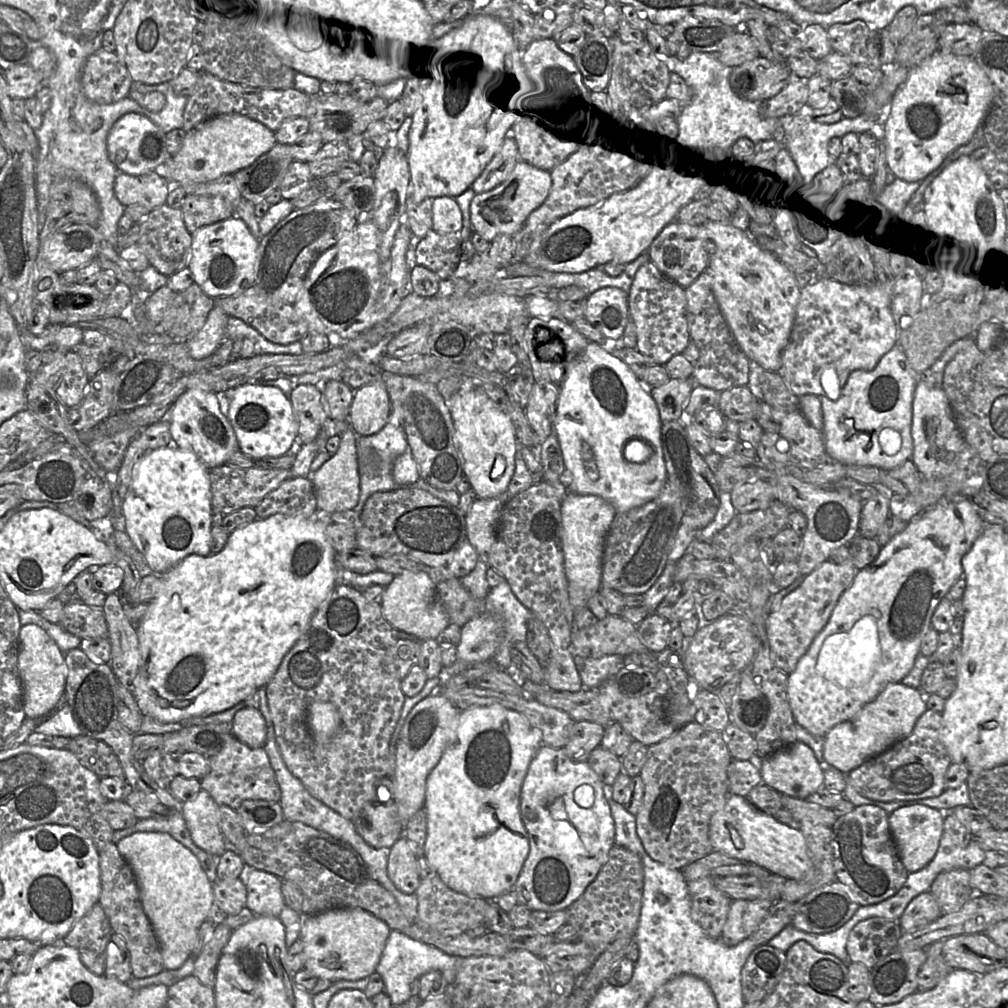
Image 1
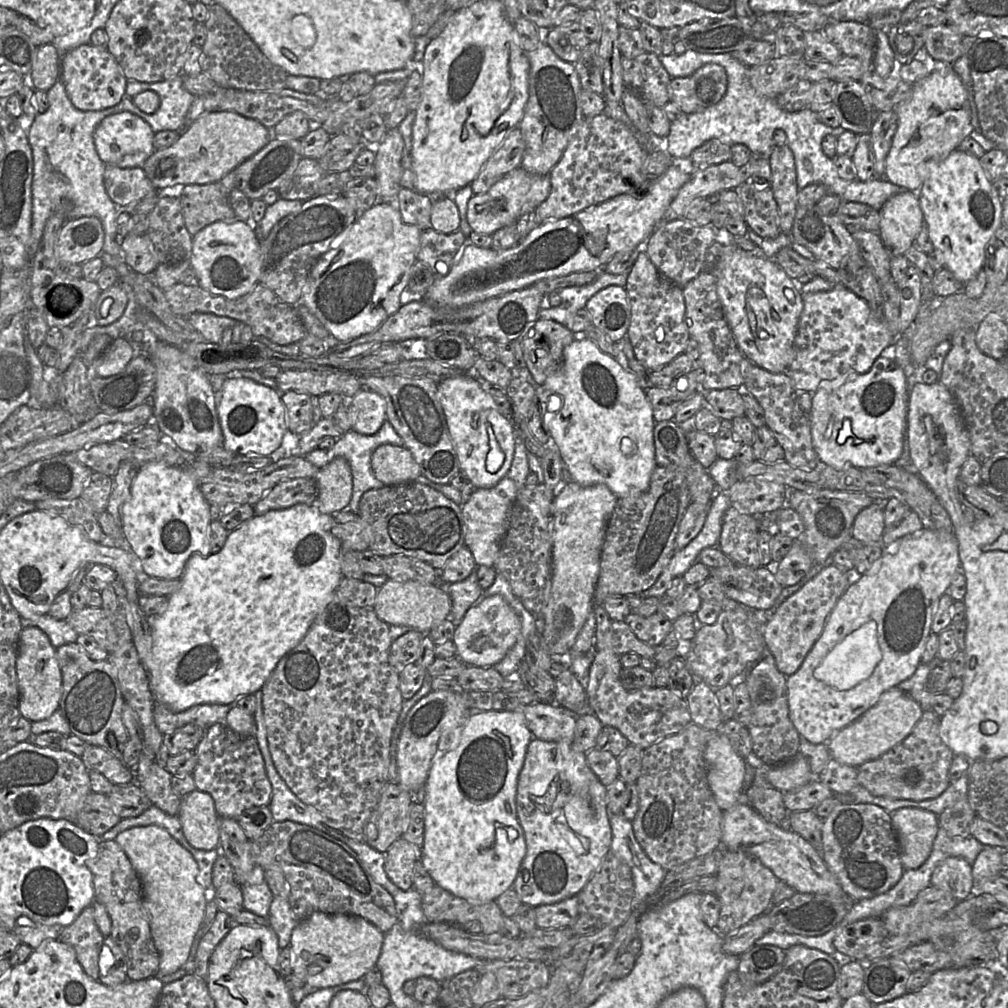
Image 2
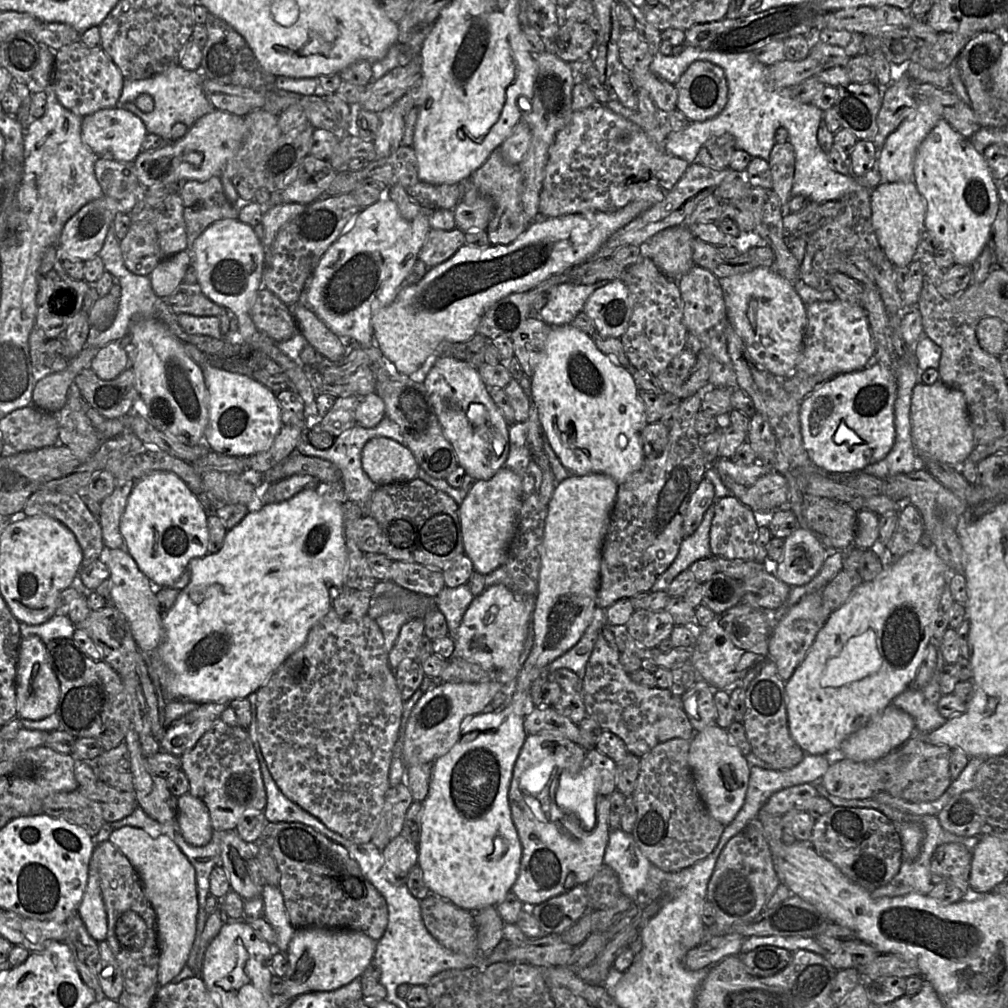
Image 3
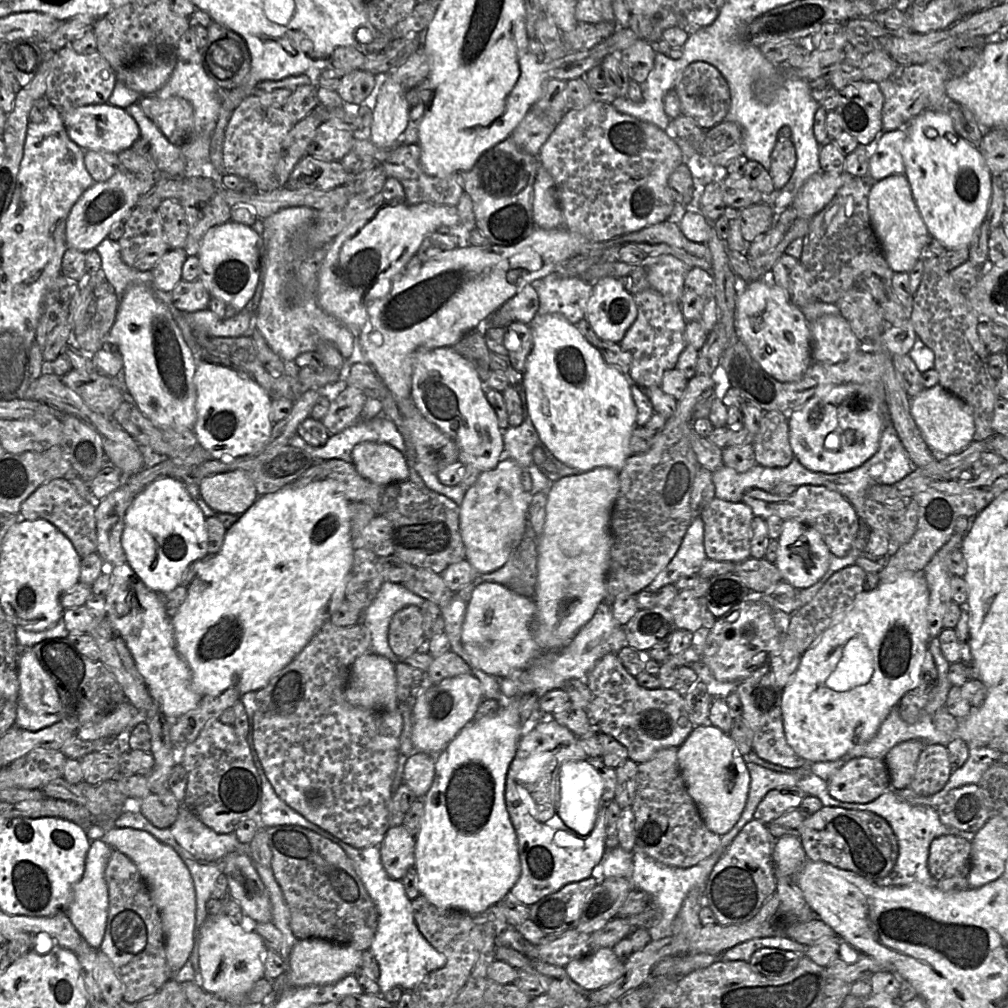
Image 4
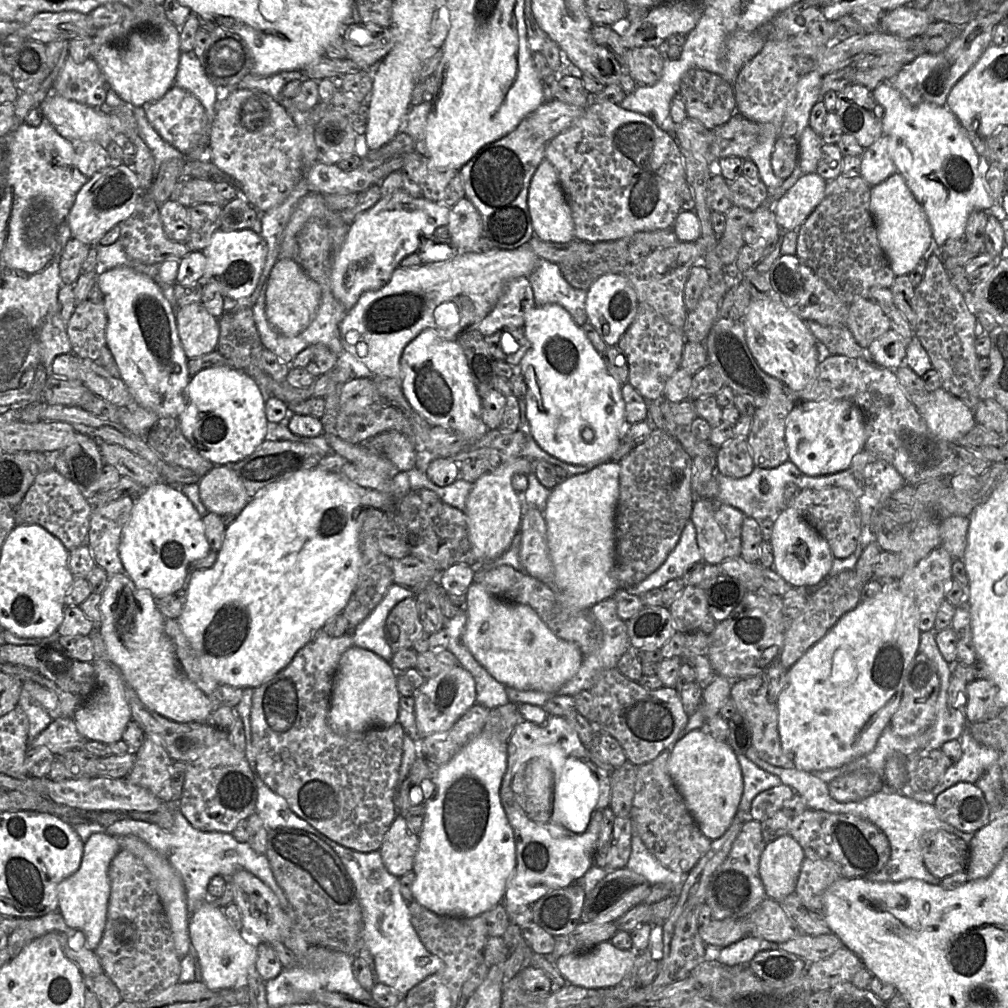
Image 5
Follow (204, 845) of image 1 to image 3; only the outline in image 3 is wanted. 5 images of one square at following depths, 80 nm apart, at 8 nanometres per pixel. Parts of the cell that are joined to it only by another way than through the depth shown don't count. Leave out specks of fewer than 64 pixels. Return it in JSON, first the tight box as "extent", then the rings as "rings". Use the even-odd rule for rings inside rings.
{"extent":[177,793,214,846],"rings":[[[186,793],[178,799],[177,819],[184,839],[195,846],[204,846],[211,840],[214,829],[205,803]]]}

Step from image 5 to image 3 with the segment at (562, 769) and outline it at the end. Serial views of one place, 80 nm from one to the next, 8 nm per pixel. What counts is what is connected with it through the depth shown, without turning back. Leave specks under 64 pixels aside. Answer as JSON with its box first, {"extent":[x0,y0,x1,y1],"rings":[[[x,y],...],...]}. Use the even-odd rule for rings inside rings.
{"extent":[556,765,601,830],"rings":[[[584,765],[577,773],[562,771],[556,792],[558,807],[575,816],[581,827],[592,830],[596,825],[596,797],[601,780],[595,766]]]}

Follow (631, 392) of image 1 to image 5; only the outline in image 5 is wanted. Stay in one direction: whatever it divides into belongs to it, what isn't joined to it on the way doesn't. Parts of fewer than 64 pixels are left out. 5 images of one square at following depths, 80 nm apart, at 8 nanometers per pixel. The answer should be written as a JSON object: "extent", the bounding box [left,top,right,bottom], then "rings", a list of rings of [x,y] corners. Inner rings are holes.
{"extent":[519,304,625,467],"rings":[[[558,304],[534,306],[526,313],[523,330],[528,341],[528,349],[519,367],[526,386],[526,416],[537,444],[550,455],[573,465],[593,467],[606,461],[613,461],[612,455],[621,441],[621,427],[625,422],[625,403],[621,393],[622,385],[609,374],[602,354],[595,349],[582,327],[573,320],[569,312]]]}

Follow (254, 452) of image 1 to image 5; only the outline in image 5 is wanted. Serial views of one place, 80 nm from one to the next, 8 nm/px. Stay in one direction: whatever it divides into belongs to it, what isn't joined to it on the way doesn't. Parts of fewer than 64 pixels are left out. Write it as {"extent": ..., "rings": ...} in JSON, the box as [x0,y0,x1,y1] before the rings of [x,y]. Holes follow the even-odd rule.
{"extent":[177,366,266,466],"rings":[[[231,366],[210,367],[191,377],[186,408],[177,419],[183,435],[201,456],[217,466],[234,464],[266,439],[265,400],[256,382],[244,372]]]}

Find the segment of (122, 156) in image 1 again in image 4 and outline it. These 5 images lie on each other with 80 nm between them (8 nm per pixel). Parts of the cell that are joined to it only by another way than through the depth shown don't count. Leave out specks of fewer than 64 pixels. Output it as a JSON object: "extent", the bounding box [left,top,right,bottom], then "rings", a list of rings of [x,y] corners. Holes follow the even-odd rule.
{"extent":[59,103,141,155],"rings":[[[109,103],[59,109],[69,138],[84,150],[117,155],[123,150],[130,149],[141,138],[139,126],[133,117],[125,109]]]}

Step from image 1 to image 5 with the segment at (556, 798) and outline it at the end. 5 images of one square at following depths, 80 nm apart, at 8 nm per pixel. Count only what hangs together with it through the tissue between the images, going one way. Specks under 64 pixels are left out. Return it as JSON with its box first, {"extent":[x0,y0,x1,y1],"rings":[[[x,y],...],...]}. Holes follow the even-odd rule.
{"extent":[500,715,603,914],"rings":[[[549,715],[542,724],[528,720],[522,721],[513,731],[507,742],[508,765],[500,788],[500,799],[507,819],[513,829],[516,849],[516,869],[505,891],[502,904],[508,914],[513,914],[523,905],[533,905],[548,892],[564,888],[577,883],[587,870],[593,865],[593,855],[602,826],[603,809],[594,809],[589,825],[585,832],[577,834],[555,823],[539,824],[536,822],[536,811],[551,812],[551,797],[553,793],[554,776],[551,769],[540,762],[531,762],[535,758],[535,748],[541,745],[552,744],[560,747],[569,756],[584,762],[590,761],[586,747],[580,741],[574,728],[561,716]]]}

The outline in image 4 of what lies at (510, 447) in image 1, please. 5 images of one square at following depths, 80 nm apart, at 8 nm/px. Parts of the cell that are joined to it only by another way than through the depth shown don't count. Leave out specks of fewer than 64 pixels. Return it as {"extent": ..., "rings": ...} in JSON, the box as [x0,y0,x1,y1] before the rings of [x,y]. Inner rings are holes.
{"extent":[411,347,504,472],"rings":[[[452,347],[418,349],[413,356],[411,398],[420,413],[457,445],[458,460],[481,472],[494,469],[504,451],[503,431],[473,366]]]}

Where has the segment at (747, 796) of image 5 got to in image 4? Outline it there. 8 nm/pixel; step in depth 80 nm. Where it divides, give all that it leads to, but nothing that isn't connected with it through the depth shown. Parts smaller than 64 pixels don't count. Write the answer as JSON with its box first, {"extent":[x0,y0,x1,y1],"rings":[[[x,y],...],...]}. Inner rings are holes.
{"extent":[716,762,811,853],"rings":[[[747,762],[746,766],[750,775],[747,801],[737,823],[729,832],[721,836],[720,846],[716,850],[717,853],[724,853],[742,828],[754,819],[757,806],[769,791],[795,787],[803,776],[811,773],[810,763],[807,762],[804,766],[797,768],[797,771],[791,773],[772,771],[752,762]]]}

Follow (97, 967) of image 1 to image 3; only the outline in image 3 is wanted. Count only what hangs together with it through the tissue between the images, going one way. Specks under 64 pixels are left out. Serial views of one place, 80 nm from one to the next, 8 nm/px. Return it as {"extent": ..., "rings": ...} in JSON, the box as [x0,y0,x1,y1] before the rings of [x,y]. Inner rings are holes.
{"extent":[64,914,104,1000],"rings":[[[73,914],[68,918],[66,928],[67,932],[64,942],[72,951],[74,962],[82,981],[95,991],[97,1000],[104,999],[97,978],[99,942],[90,936],[78,914]]]}

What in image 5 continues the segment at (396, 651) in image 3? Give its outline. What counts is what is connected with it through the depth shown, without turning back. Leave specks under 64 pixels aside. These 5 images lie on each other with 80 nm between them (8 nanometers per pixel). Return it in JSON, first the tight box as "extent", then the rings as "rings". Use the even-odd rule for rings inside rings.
{"extent":[385,597,423,652],"rings":[[[409,597],[394,606],[385,625],[385,639],[393,652],[411,649],[423,631],[415,597]]]}

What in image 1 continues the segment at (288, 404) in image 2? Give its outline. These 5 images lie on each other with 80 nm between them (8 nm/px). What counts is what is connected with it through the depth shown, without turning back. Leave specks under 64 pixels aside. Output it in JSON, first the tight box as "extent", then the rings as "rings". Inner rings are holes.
{"extent":[288,384,329,443],"rings":[[[294,384],[288,398],[298,422],[298,436],[304,443],[316,440],[329,419],[321,390],[311,384]]]}

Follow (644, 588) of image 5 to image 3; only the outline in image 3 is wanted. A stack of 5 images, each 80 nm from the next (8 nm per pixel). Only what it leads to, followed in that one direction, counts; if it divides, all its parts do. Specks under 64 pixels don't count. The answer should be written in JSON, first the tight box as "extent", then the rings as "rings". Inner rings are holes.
{"extent":[648,503,715,592],"rings":[[[715,503],[708,508],[697,530],[682,541],[676,558],[667,570],[658,577],[648,592],[667,591],[672,581],[681,572],[688,570],[694,562],[712,556],[710,529],[714,514]]]}

